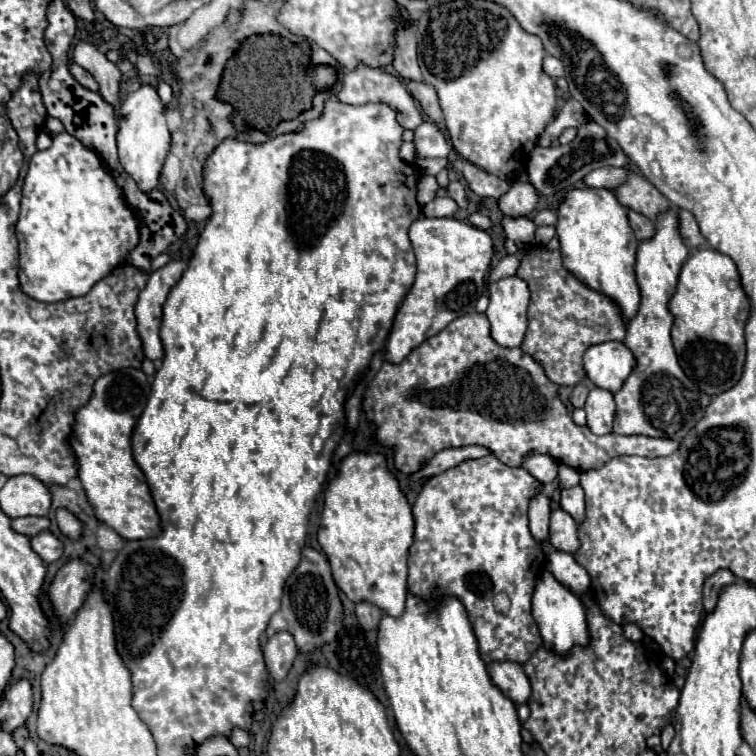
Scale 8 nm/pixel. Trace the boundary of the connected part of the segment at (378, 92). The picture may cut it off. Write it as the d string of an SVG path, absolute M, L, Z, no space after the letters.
M359 63L355 69L345 69L343 79L341 79L341 89L337 91L337 97L339 97L339 101L349 103L349 105L379 103L379 101L387 103L397 111L399 123L405 129L415 129L415 127L419 127L423 123L423 113L421 113L419 105L415 103L413 95L405 89L405 83L397 75L393 75L393 73L389 73L389 71L381 69L381 67L373 69L373 67L365 65L365 63Z

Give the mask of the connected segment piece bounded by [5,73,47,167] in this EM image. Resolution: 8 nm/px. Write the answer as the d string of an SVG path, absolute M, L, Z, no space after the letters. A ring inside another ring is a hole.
M35 73L23 75L21 87L5 103L5 113L7 113L13 129L19 135L19 149L23 151L23 157L25 157L23 167L27 167L31 155L37 151L35 137L41 131L45 117L47 117L47 111L43 107L41 95L39 95L39 85L37 85Z

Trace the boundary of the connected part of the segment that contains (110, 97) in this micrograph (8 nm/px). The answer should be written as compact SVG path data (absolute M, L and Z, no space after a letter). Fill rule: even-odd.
M85 41L73 47L73 61L93 75L93 79L99 83L99 95L117 109L121 71L101 51L97 51L91 43L85 43Z

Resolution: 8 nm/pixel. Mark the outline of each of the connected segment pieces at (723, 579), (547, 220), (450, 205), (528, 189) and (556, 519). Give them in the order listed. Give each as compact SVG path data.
M719 569L717 573L713 573L705 581L705 587L703 587L703 607L705 607L705 611L711 611L715 607L721 587L725 587L733 581L735 581L735 575L729 569Z
M543 209L543 211L537 213L537 217L533 221L535 221L535 225L555 225L557 223L557 215L551 209Z
M435 197L431 203L423 207L427 217L453 217L457 213L457 203L451 197Z
M513 181L511 189L499 199L499 209L509 217L521 217L537 205L537 191L531 183Z
M555 509L551 513L551 525L549 525L549 543L565 553L575 553L579 549L579 537L577 537L577 523L575 519L565 513L563 509Z

